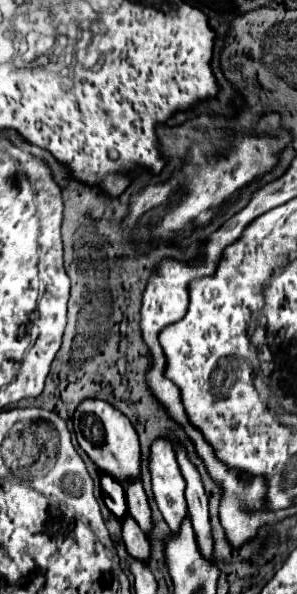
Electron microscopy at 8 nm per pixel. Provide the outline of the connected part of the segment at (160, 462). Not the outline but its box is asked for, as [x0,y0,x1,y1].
[149,438,185,532]

